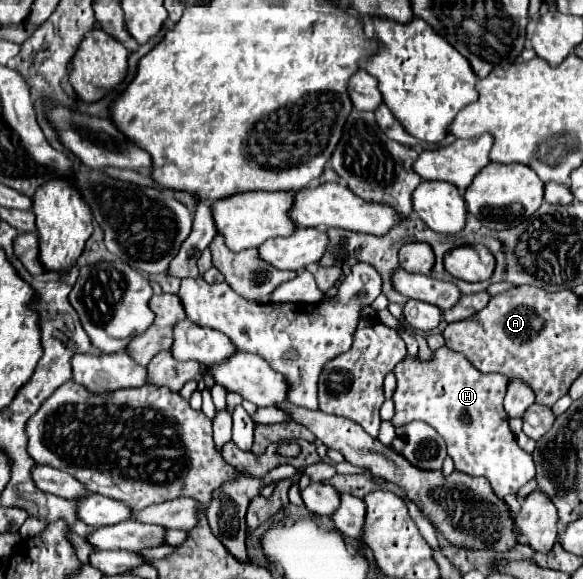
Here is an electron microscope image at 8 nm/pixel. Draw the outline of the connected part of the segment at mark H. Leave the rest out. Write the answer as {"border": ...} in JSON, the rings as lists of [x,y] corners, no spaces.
{"border":[[[447,346],[435,350],[431,360],[421,360],[419,356],[403,358],[393,368],[393,374],[397,378],[397,388],[393,394],[395,416],[391,420],[395,424],[395,428],[403,426],[407,422],[413,422],[413,420],[423,420],[429,426],[433,426],[443,436],[443,440],[447,444],[447,454],[453,458],[455,468],[461,472],[467,472],[471,476],[485,476],[491,482],[491,486],[499,498],[519,492],[519,488],[533,478],[533,474],[535,474],[533,454],[529,454],[517,446],[515,434],[509,428],[509,416],[505,414],[505,408],[503,408],[503,398],[505,398],[505,390],[507,390],[507,382],[505,382],[503,374],[481,374],[481,370],[477,370],[465,358],[465,354],[447,350]]]}

